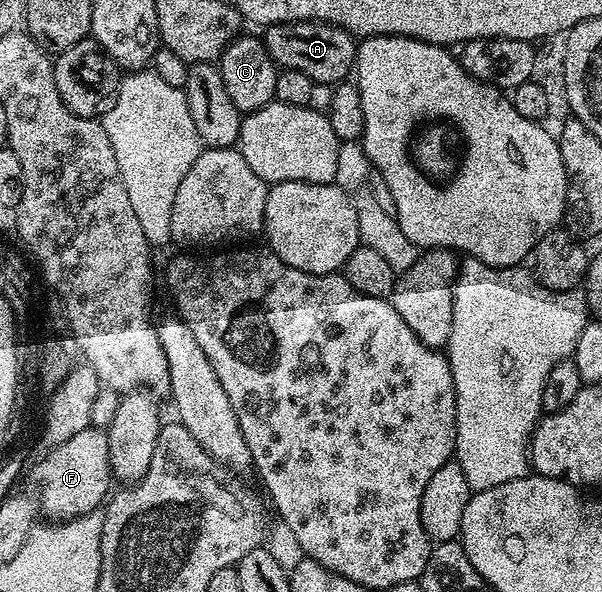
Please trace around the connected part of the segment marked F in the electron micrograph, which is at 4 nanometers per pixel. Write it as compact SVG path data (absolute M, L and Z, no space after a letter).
M91 427L78 431L74 439L66 439L66 443L53 445L47 450L48 454L36 465L36 485L38 490L39 504L42 506L42 513L45 518L53 522L71 521L74 517L80 517L84 513L97 512L107 502L110 490L114 485L112 468L110 467L110 443L108 434L103 429Z

